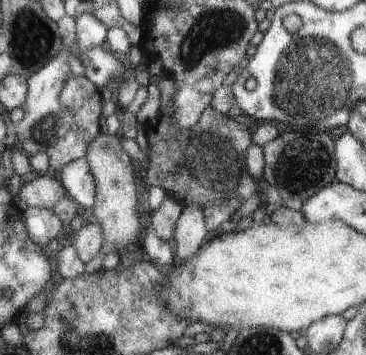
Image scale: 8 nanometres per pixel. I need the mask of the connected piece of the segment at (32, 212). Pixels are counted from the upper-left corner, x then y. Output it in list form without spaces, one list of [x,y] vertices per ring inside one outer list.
[[[29,207],[22,211],[24,226],[32,243],[46,249],[46,245],[51,239],[60,239],[62,232],[62,222],[54,211],[46,208]]]

